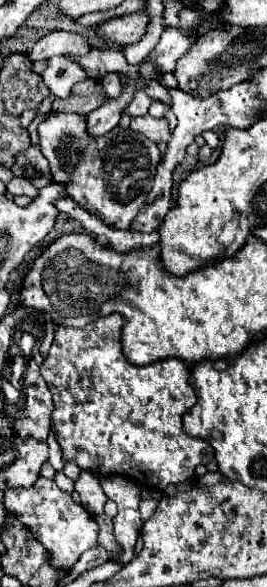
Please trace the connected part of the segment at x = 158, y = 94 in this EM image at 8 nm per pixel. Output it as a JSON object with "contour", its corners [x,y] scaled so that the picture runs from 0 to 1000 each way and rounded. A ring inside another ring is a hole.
{"contour":[[[569,133],[569,136],[554,136],[554,143],[547,143],[547,150],[539,150],[539,157],[562,164],[562,167],[592,167],[592,170],[607,170],[607,174],[629,174],[633,179],[644,179],[640,167],[629,167],[629,157],[622,157],[622,150],[584,136],[584,133]]]}

